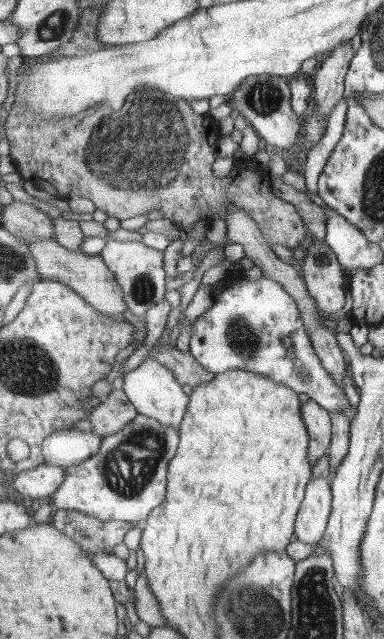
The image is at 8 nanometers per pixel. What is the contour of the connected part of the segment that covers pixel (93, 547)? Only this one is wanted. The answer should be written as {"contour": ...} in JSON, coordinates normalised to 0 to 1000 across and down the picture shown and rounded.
{"contour":[[[307,814],[237,815],[227,822],[227,837],[206,844],[206,853],[237,865],[294,865],[294,856],[320,850],[320,839],[346,818],[315,820]]]}

